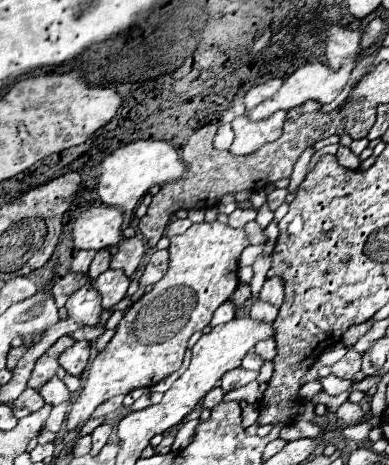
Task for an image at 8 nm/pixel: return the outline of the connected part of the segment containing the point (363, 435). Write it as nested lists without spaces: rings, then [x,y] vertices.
[[[362,421],[362,423],[354,425],[354,427],[340,427],[340,433],[342,433],[346,439],[352,439],[352,441],[356,441],[356,443],[360,443],[360,445],[366,445],[370,429],[372,429],[370,423],[368,423],[368,421]]]

